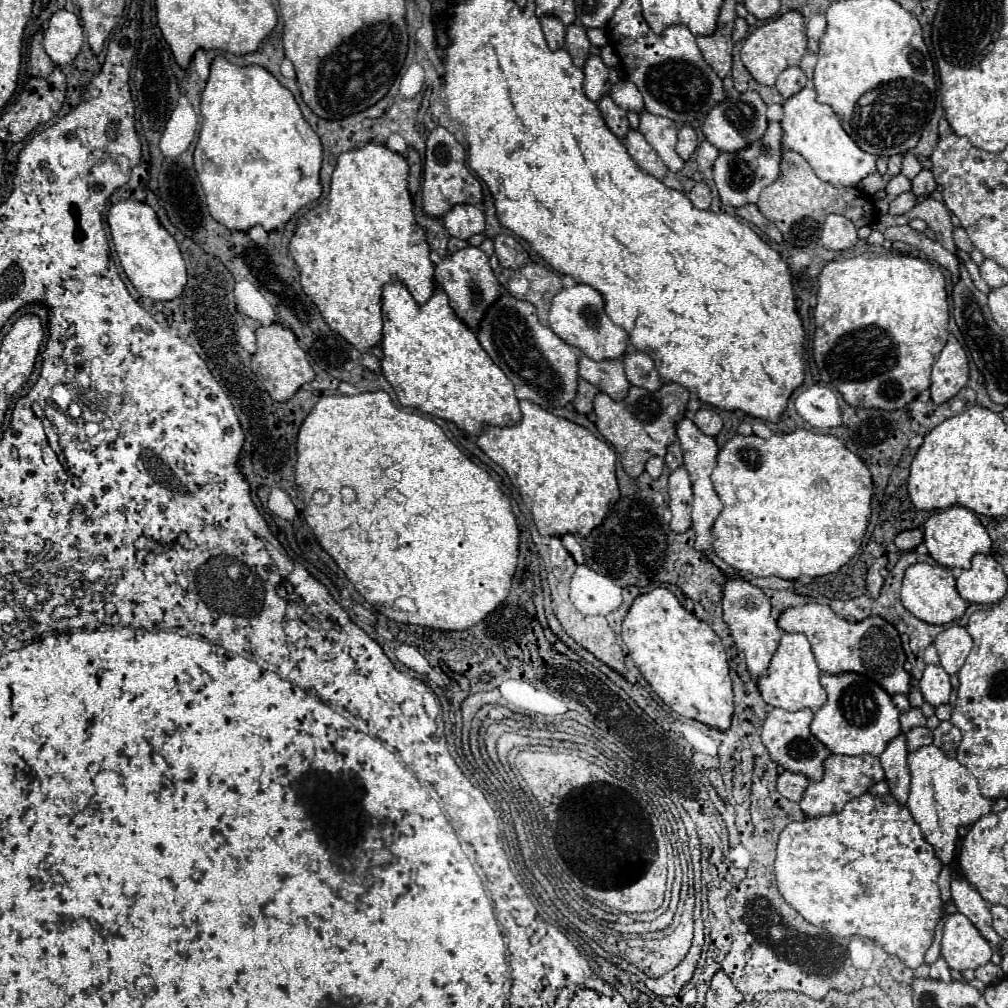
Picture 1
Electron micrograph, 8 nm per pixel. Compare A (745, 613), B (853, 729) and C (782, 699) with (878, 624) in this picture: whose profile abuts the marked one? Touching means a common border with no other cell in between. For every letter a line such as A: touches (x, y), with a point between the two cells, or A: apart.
A: touches (778, 625)
B: touches (860, 673)
C: touches (809, 645)

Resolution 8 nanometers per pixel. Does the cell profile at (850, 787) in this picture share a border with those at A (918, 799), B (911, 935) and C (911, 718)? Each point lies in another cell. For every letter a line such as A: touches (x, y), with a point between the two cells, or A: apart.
A: apart
B: touches (843, 808)
C: apart

